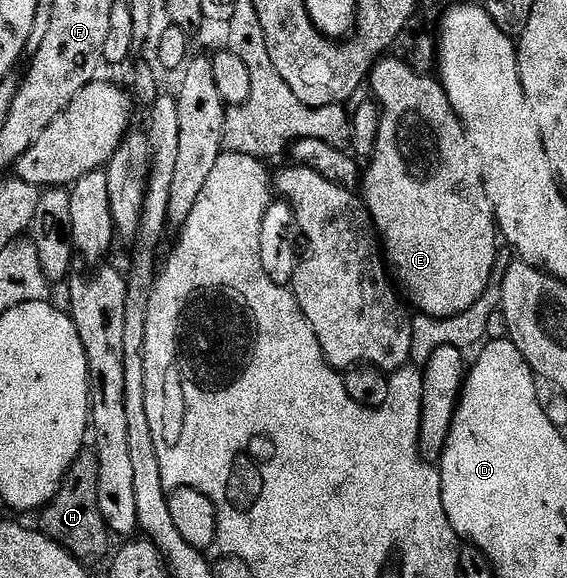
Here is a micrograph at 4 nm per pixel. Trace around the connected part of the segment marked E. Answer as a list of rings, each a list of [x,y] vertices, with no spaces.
[[[382,58],[371,72],[371,87],[372,83],[374,95],[372,98],[381,109],[381,124],[377,144],[368,160],[368,163],[370,162],[369,171],[367,167],[363,175],[363,188],[365,187],[363,198],[365,206],[369,208],[369,216],[373,219],[373,226],[377,228],[377,234],[383,244],[384,258],[387,260],[400,290],[404,292],[408,302],[414,308],[417,306],[416,310],[420,314],[430,315],[436,319],[446,319],[452,315],[458,315],[471,309],[471,305],[475,305],[475,301],[479,301],[479,297],[483,297],[483,293],[489,288],[490,283],[494,282],[493,270],[497,267],[497,243],[499,244],[497,218],[493,216],[493,206],[485,188],[485,170],[481,164],[481,158],[479,153],[475,153],[469,135],[465,132],[460,117],[455,113],[445,88],[432,74],[419,74],[404,58],[403,60]]]

